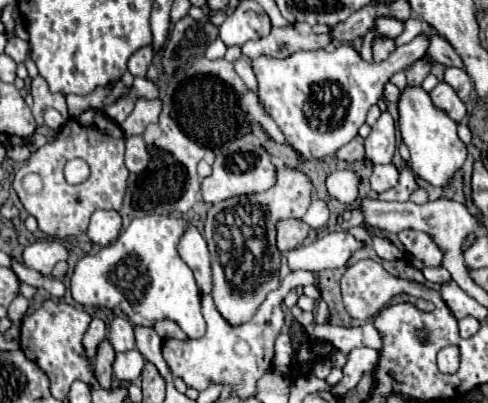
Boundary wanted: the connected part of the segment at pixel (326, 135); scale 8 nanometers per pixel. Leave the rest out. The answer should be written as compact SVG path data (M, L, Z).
M419 34L409 44L395 48L395 52L389 54L383 62L365 62L359 52L351 44L337 46L335 52L325 50L313 50L313 52L295 52L287 58L271 58L271 56L259 56L249 58L249 64L257 76L259 84L259 102L265 108L265 112L275 120L279 130L285 134L287 144L297 150L303 158L325 158L333 156L341 146L351 142L357 136L357 130L365 122L367 110L377 104L377 100L383 96L383 86L389 82L389 78L395 72L405 70L411 66L417 58L425 56L425 42L427 36Z

